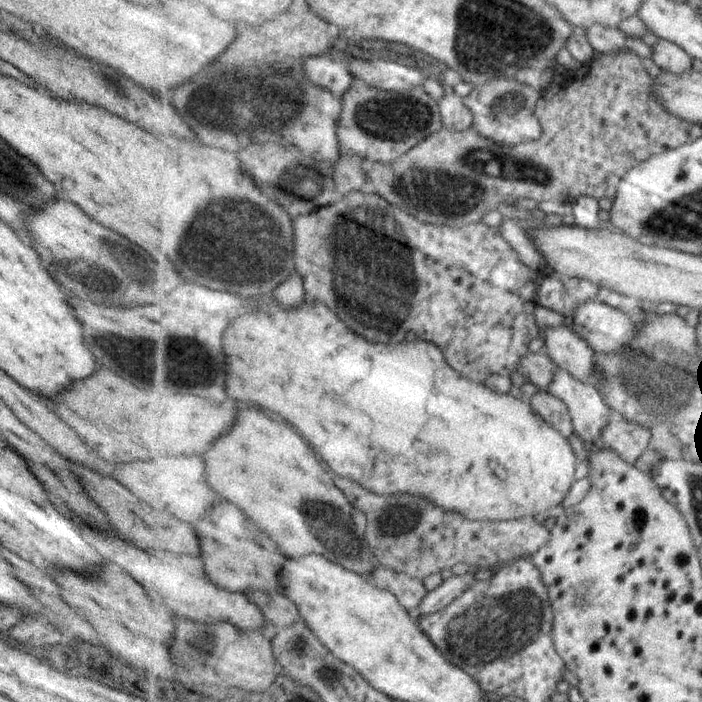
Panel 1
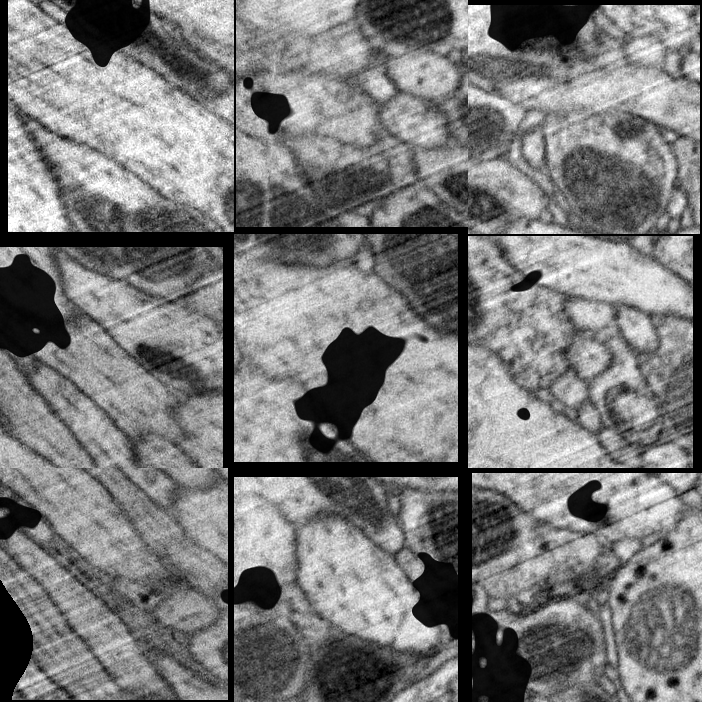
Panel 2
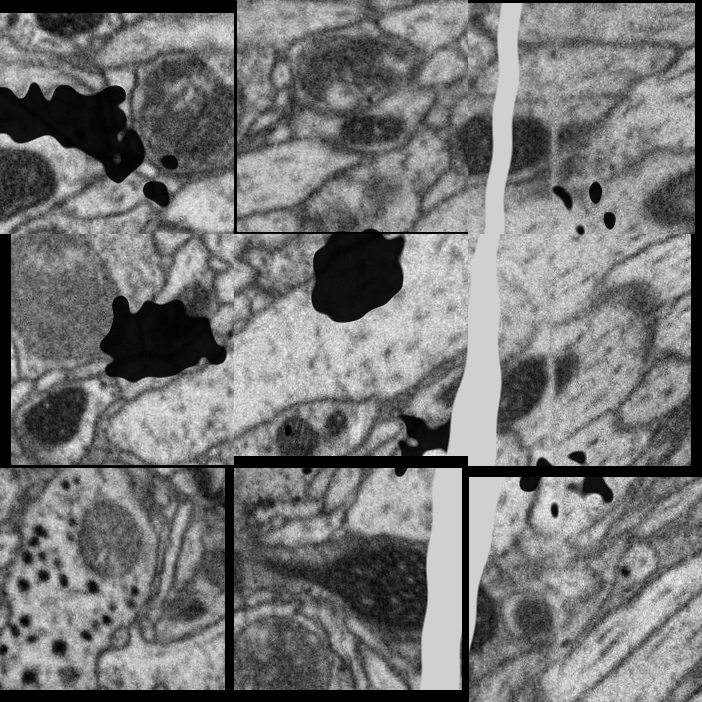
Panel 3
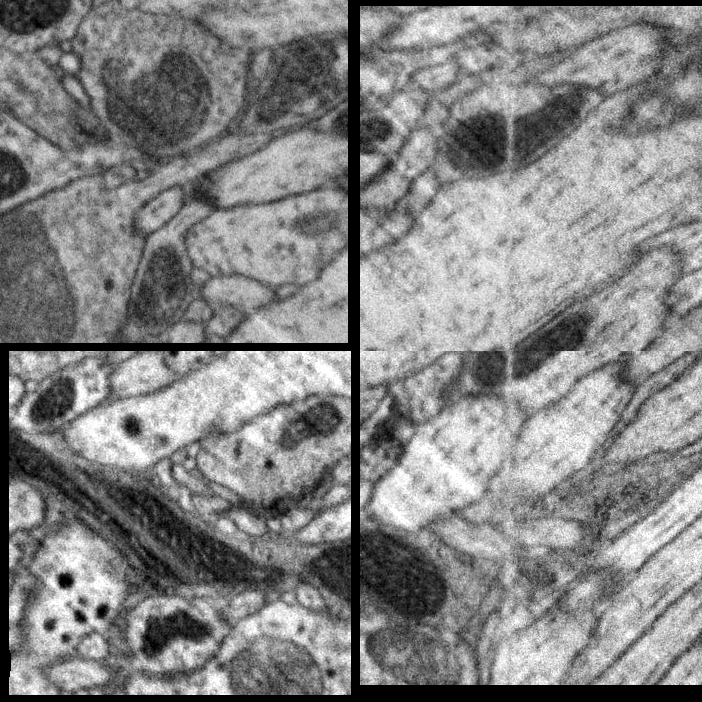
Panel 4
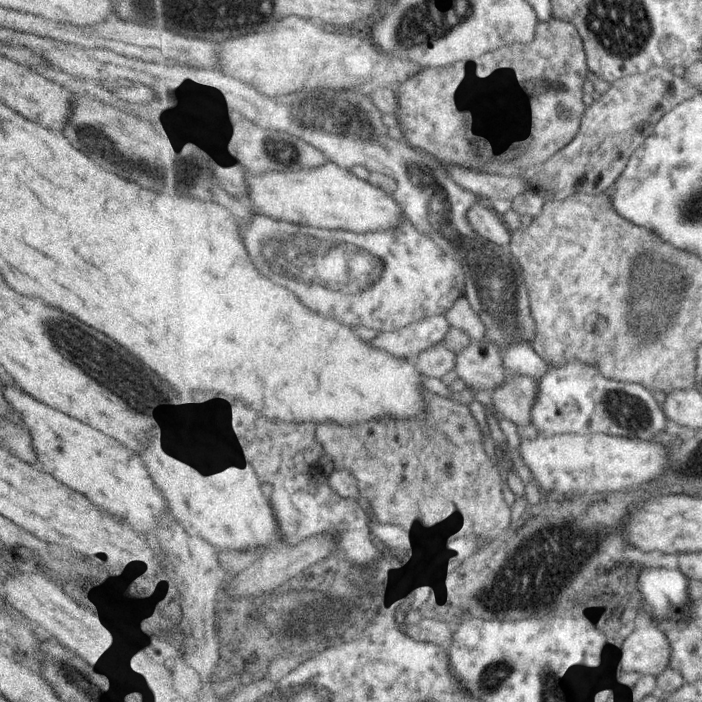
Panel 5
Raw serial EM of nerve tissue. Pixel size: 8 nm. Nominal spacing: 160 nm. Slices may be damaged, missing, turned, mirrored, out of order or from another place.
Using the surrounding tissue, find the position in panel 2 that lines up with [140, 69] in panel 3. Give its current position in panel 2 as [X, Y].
[668, 133]

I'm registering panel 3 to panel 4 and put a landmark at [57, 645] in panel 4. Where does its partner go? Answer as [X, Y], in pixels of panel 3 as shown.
[76, 629]

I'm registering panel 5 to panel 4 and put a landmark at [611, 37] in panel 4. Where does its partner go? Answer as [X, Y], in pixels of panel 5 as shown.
[61, 85]

